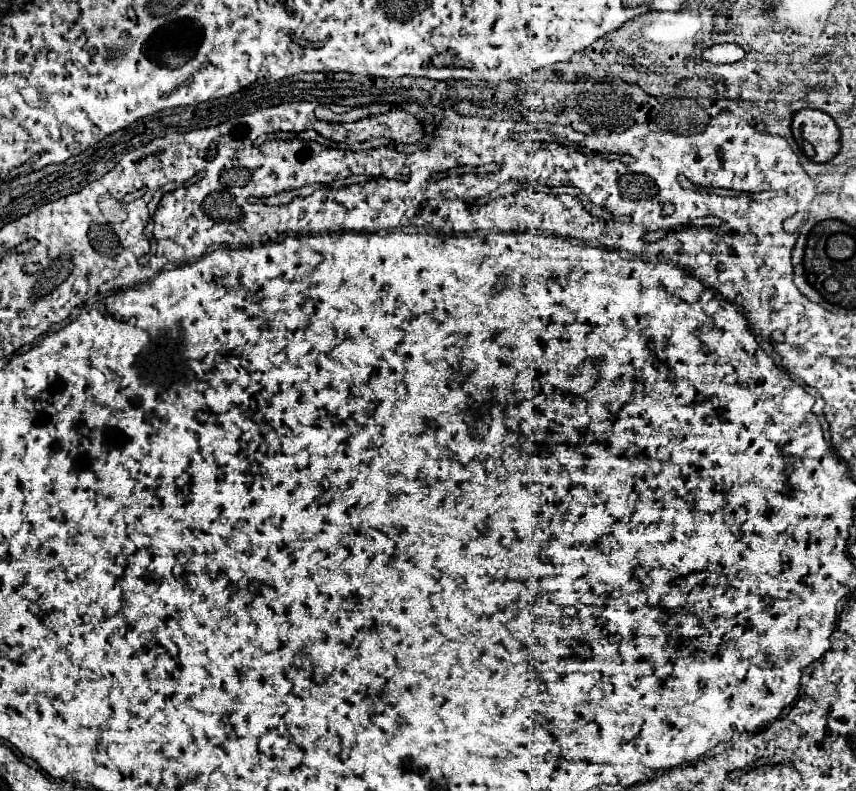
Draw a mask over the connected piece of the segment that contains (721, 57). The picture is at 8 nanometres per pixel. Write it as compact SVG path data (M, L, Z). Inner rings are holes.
M724 43L724 45L714 45L702 53L702 57L710 63L736 63L744 59L744 49L734 43Z

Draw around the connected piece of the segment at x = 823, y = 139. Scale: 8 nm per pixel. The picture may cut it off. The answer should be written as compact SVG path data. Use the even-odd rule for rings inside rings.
M802 109L792 117L792 135L802 147L810 143L816 151L814 161L830 161L840 149L840 131L830 115L824 111Z

